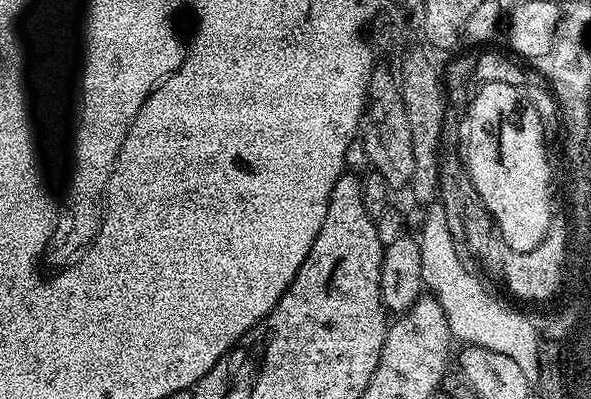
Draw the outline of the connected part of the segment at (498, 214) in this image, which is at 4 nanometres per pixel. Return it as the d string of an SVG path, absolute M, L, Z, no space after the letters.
M488 83L487 85L478 85L476 91L478 94L473 94L472 100L469 102L468 108L465 110L464 116L464 168L470 178L470 182L474 185L474 190L477 191L478 197L486 205L486 209L493 218L498 233L507 241L508 247L512 251L520 251L521 253L533 253L543 244L544 235L548 231L546 225L546 161L542 160L540 154L540 138L538 138L538 120L542 113L527 110L520 103L516 103L516 95L519 90L512 87L508 83Z

